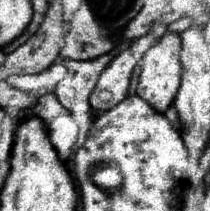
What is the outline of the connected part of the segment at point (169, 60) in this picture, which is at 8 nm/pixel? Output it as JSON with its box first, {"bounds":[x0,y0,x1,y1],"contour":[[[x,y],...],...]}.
{"bounds":[138,34,180,114],"contour":[[[164,34],[142,58],[138,96],[164,114],[180,88],[180,38]]]}

